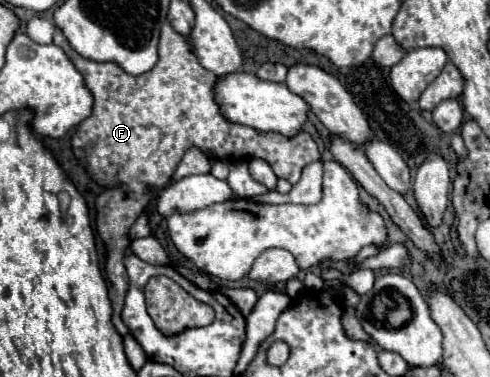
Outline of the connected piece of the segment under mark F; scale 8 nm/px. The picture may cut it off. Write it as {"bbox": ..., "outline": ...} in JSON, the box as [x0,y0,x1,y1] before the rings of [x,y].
{"bbox":[53,21,321,337],"outline":[[[165,21],[163,29],[161,29],[157,65],[151,71],[137,75],[137,77],[127,75],[115,63],[95,63],[95,61],[83,59],[77,51],[71,49],[71,45],[67,43],[61,29],[55,31],[53,43],[65,51],[65,55],[71,59],[75,69],[83,75],[85,85],[93,95],[93,113],[75,129],[71,145],[73,145],[73,153],[79,159],[79,163],[91,173],[91,177],[99,185],[105,187],[103,195],[99,195],[97,201],[95,201],[95,207],[97,207],[97,221],[95,223],[97,223],[97,233],[101,235],[101,239],[107,243],[107,249],[109,249],[105,273],[107,273],[107,279],[111,281],[111,287],[113,287],[113,291],[109,291],[109,299],[113,303],[113,325],[115,325],[117,333],[121,337],[125,337],[129,331],[127,331],[125,323],[121,321],[121,309],[123,309],[123,299],[125,299],[127,285],[129,285],[127,271],[125,271],[125,265],[123,265],[123,251],[129,247],[127,233],[129,233],[131,225],[135,223],[135,219],[141,215],[143,207],[149,203],[149,191],[147,189],[151,185],[153,187],[167,185],[169,179],[173,177],[183,153],[189,147],[195,145],[195,147],[203,149],[207,155],[213,155],[217,159],[229,159],[229,161],[261,157],[261,159],[269,161],[269,165],[273,167],[277,177],[283,177],[291,183],[297,183],[303,167],[307,163],[319,161],[321,153],[319,153],[317,143],[311,139],[309,133],[299,133],[293,139],[287,139],[279,133],[259,133],[253,127],[227,121],[219,111],[219,103],[215,101],[217,77],[211,71],[203,69],[203,65],[195,57],[191,37],[189,35],[183,37],[181,33],[175,33],[175,29],[171,27],[169,21]]]}

